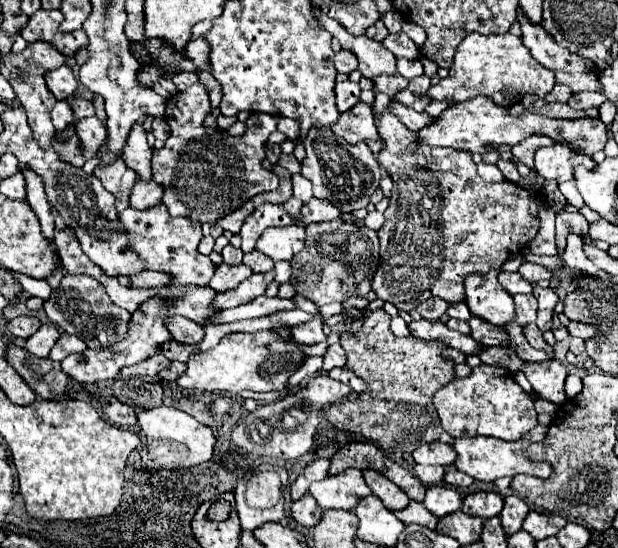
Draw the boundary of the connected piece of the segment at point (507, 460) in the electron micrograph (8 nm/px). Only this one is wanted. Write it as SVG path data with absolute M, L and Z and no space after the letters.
M538 425L537 428L531 430L522 440L516 442L504 442L500 438L488 438L488 436L474 436L474 438L458 438L454 440L454 450L458 452L458 458L454 462L454 466L472 476L474 480L480 482L494 482L498 478L510 476L514 478L516 474L528 474L528 476L536 476L536 478L550 478L552 474L552 466L546 462L532 462L526 454L526 448L531 442L542 441L546 437L547 430L550 425Z

